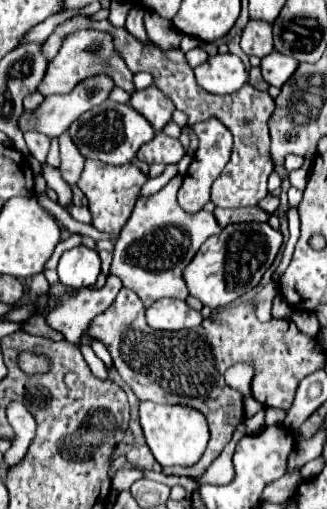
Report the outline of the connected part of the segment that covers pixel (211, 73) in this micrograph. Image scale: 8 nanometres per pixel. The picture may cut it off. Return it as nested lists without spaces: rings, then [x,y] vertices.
[[[217,54],[195,68],[195,78],[199,86],[205,88],[207,92],[223,96],[241,90],[247,84],[249,74],[239,56]]]

